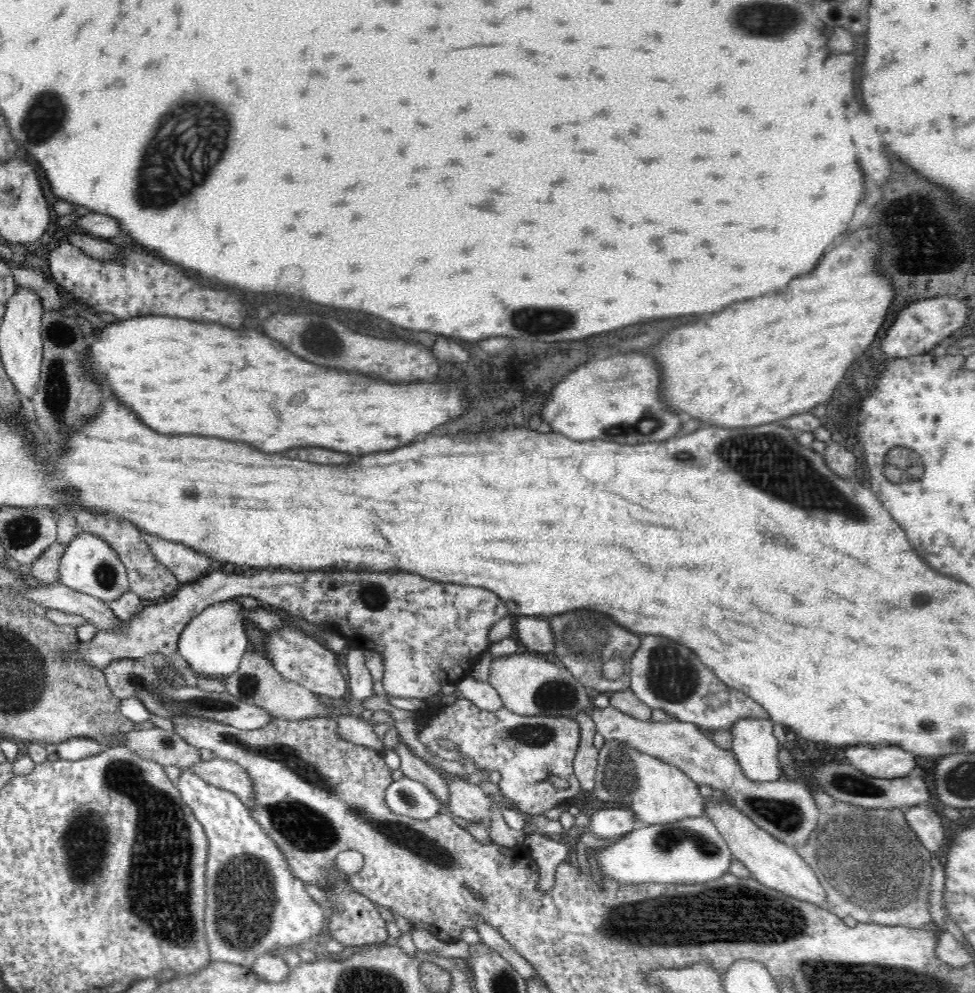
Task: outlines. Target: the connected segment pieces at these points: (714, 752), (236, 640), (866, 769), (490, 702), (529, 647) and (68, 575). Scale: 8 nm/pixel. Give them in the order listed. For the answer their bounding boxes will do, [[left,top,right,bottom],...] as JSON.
[[589,705,820,849],[178,599,248,680],[846,746,916,778],[456,676,503,712],[514,616,556,655],[58,533,129,603]]

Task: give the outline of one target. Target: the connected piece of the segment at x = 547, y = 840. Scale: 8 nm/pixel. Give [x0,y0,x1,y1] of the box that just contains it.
[522,832,575,891]

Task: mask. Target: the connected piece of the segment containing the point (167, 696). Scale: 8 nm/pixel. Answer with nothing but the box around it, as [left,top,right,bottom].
[102,658,275,731]

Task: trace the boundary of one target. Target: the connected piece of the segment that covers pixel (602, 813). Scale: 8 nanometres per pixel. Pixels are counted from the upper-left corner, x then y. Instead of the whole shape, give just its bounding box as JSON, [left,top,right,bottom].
[586,808,638,839]

